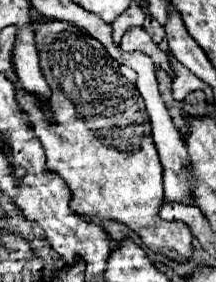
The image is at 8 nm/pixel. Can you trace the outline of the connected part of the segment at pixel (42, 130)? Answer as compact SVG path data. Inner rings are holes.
M45 21L37 23L37 49L41 57L41 69L43 75L53 91L49 109L55 117L55 123L49 123L43 119L39 103L33 99L33 95L25 93L23 89L17 89L17 101L21 103L23 111L29 115L29 121L35 125L35 135L43 143L43 149L47 153L47 169L61 175L71 189L71 195L75 199L73 211L77 215L87 217L87 221L117 221L131 231L135 231L143 245L147 245L151 251L161 253L173 261L185 263L193 255L193 235L191 229L183 223L167 223L159 217L159 205L163 205L163 181L161 181L161 163L159 155L151 137L151 121L147 117L143 97L139 97L139 91L133 83L129 83L119 73L119 63L95 41L93 37L87 37L81 29L75 29L71 23L63 21Z

